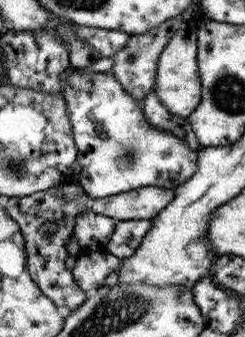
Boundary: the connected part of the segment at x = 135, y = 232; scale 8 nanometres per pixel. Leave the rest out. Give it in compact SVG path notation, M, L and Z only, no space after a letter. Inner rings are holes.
M145 219L115 221L106 253L118 258L129 257L140 247L150 227L150 221Z

